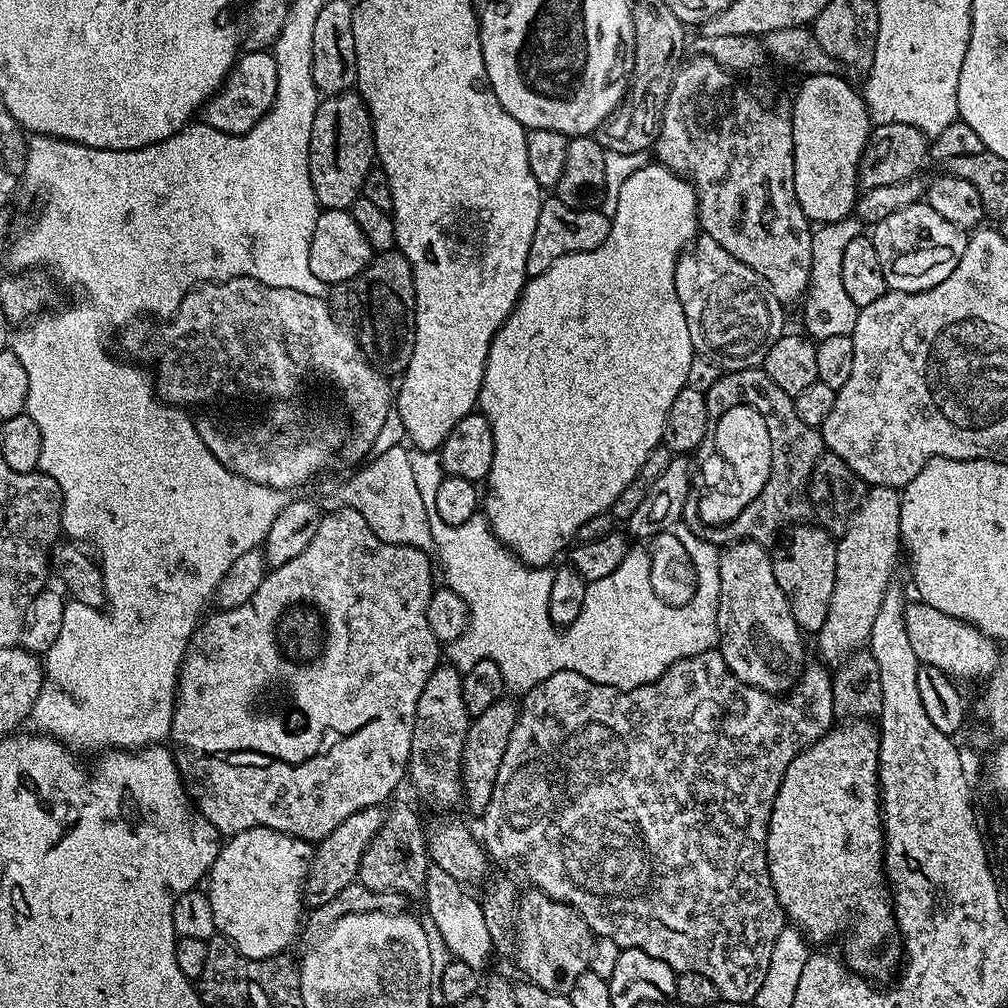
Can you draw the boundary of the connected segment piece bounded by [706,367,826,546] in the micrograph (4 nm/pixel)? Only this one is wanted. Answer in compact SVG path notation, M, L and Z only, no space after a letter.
M763 367L725 371L706 395L708 415L712 418L721 416L724 411L734 406L750 404L755 407L766 420L770 432L770 446L773 448L772 469L759 499L750 502L728 524L709 531L706 538L717 546L727 546L738 540L755 540L757 544L767 545L768 540L775 541L789 526L809 519L809 501L804 498L796 499L805 495L806 469L809 465L816 464L820 455L826 450L820 429L806 426L806 422L798 418L795 399L788 396L786 390L774 386L774 382L765 374Z

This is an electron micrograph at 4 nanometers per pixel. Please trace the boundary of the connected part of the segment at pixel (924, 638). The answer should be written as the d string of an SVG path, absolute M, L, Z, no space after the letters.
M923 602L905 603L904 621L906 635L910 637L910 647L921 664L938 666L947 676L957 681L980 680L991 676L1001 662L1002 653L999 652L997 641L979 632L972 624L965 620L954 618L950 614L942 614L942 610L934 610L934 606Z

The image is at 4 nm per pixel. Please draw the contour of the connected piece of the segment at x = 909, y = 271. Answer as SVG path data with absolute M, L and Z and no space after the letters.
M917 202L898 210L898 214L890 214L890 218L882 218L870 232L874 242L874 250L878 250L878 262L882 262L882 274L886 274L889 289L894 292L921 292L938 286L958 266L958 258L966 254L968 236L965 229L954 226L954 222L946 222L942 214L937 214L926 202Z

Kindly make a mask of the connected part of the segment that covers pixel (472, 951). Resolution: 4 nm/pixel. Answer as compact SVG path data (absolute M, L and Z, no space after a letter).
M432 866L428 869L428 879L426 881L426 897L428 896L428 912L430 915L432 915L432 924L431 927L434 929L436 927L436 932L438 935L441 936L442 939L444 939L444 944L446 947L449 948L450 951L452 951L451 955L455 957L457 960L461 960L462 962L466 962L466 966L470 966L471 968L477 969L477 970L484 970L484 967L488 964L488 959L494 956L493 946L490 938L489 928L486 927L486 921L483 918L483 906L481 904L481 901L477 899L476 896L472 897L467 887L463 884L459 884L457 880L454 878L450 878L450 874L446 874L446 870L442 870L441 868Z

